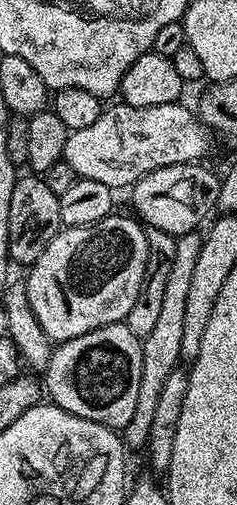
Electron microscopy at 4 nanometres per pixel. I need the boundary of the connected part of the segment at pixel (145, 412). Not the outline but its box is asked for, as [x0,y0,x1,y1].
[121,232,203,451]

